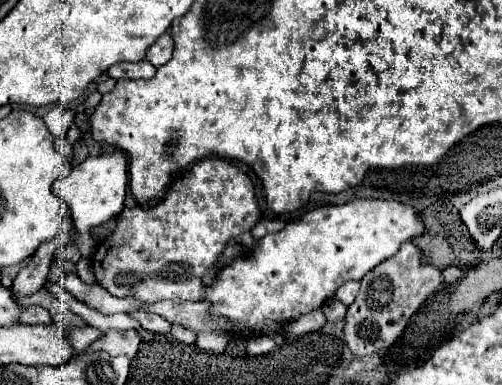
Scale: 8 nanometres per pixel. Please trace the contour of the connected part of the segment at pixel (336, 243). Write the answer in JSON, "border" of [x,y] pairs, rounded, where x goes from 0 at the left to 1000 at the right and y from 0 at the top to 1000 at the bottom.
{"border":[[[707,514],[679,535],[639,535],[631,545],[612,551],[592,577],[576,577],[560,603],[532,608],[516,623],[500,670],[468,675],[448,691],[428,738],[412,748],[412,779],[424,784],[424,816],[452,821],[456,831],[472,831],[488,847],[492,873],[524,868],[528,842],[576,836],[600,816],[635,800],[667,769],[667,753],[695,732],[719,727],[735,701],[755,691],[763,675],[791,660],[803,629],[815,629],[839,608],[847,608],[847,577],[823,535],[787,525],[787,519],[751,519],[751,514]]]}

